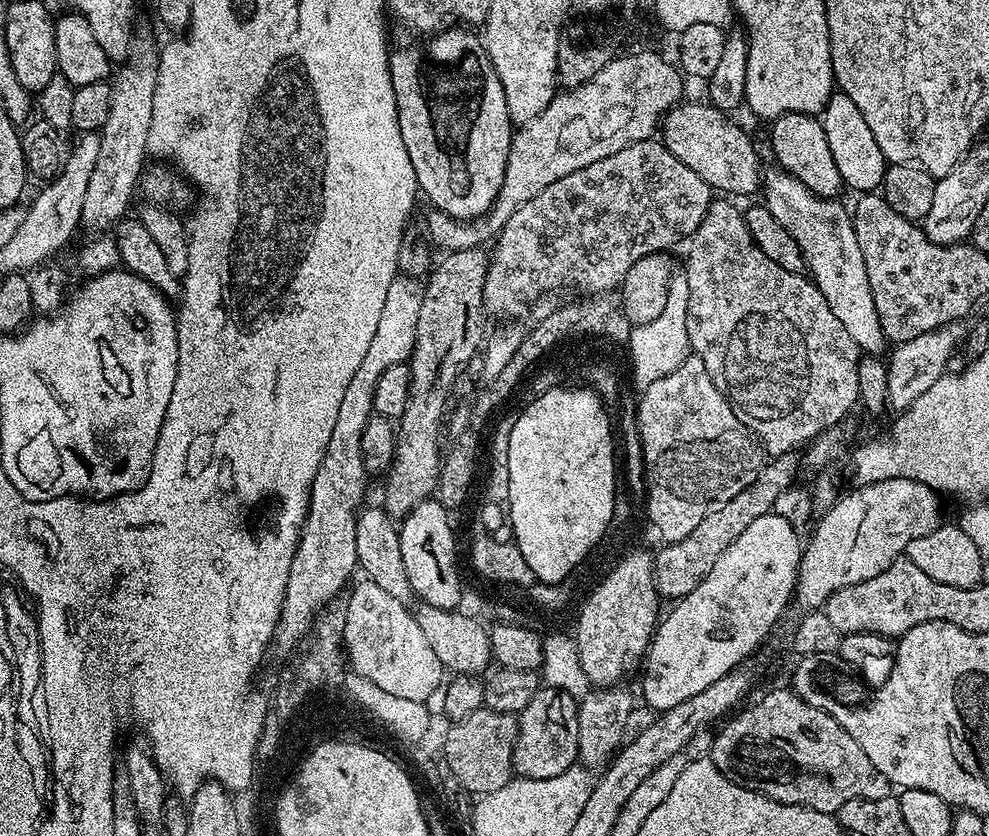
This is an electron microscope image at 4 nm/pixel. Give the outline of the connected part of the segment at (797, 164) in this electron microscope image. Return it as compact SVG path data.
M791 112L777 116L771 121L770 128L772 128L772 152L776 155L775 163L779 167L794 178L798 178L798 182L802 182L802 186L806 186L806 190L814 194L829 198L841 195L839 192L844 188L842 174L838 174L838 166L830 154L823 119L801 112Z

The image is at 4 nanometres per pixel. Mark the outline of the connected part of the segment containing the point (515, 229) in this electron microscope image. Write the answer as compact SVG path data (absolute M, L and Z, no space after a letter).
M656 138L634 142L630 146L618 150L618 154L610 154L610 158L602 158L602 162L590 162L590 166L586 166L582 170L574 170L574 174L566 174L566 178L558 178L558 182L550 182L550 186L546 186L546 190L534 194L534 198L530 198L530 202L518 206L518 210L514 210L514 214L510 214L506 226L494 241L496 249L491 249L488 258L488 269L484 279L484 311L489 317L497 316L500 322L508 322L513 318L520 318L523 312L525 315L536 301L543 296L556 294L559 288L580 287L584 294L611 292L619 289L626 270L630 270L630 266L634 266L634 262L638 262L638 258L646 258L646 254L664 252L669 250L668 248L674 247L679 240L687 241L691 238L698 230L702 218L706 218L706 210L711 206L713 199L714 189L705 180L698 178L698 174L694 174L694 170L690 170L690 166L686 166L686 162L678 162L678 158L674 158L674 154L670 154L668 147Z

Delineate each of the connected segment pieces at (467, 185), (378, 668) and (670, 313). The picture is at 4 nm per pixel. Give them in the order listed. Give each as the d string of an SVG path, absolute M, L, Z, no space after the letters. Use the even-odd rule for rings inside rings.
M448 26L435 33L432 40L425 48L419 48L412 44L409 48L391 49L388 57L388 69L390 78L394 86L394 98L396 99L396 109L398 110L398 126L400 127L400 137L406 145L406 154L410 154L410 166L414 166L416 175L416 187L426 199L432 203L431 207L438 212L445 212L450 218L455 220L477 220L480 216L487 216L492 208L492 203L496 201L498 190L502 186L502 178L506 174L506 162L510 154L510 142L514 125L510 114L506 110L506 94L502 90L502 82L498 78L495 66L490 62L488 52L484 49L484 41L475 31L464 26Z
M367 579L354 588L346 608L343 640L343 651L351 671L398 698L427 701L428 696L435 692L437 695L446 669L438 662L433 648L426 643L413 609Z
M682 270L673 271L670 286L666 294L666 307L662 314L654 318L654 322L633 327L632 337L629 338L626 348L632 351L632 380L637 389L649 388L658 378L666 378L690 355L688 335L686 334L686 302L688 301L688 283L686 274Z

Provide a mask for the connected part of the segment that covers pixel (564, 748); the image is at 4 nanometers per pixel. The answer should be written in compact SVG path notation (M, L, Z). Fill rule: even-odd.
M540 686L530 702L518 713L518 723L512 742L510 763L517 777L526 780L558 778L577 763L578 702L557 688Z

